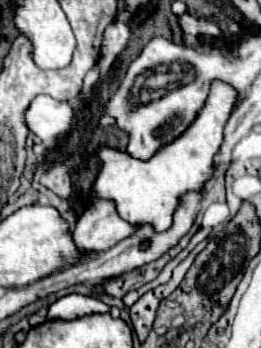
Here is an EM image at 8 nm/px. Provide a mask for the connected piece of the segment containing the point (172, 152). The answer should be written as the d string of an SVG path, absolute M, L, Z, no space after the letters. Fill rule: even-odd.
M213 82L197 122L193 122L193 126L181 138L165 146L165 150L155 154L149 162L129 158L129 154L113 148L101 148L99 158L103 166L93 184L93 190L99 198L113 198L117 202L117 212L127 222L141 222L141 226L153 224L157 230L169 230L177 198L189 190L201 190L201 186L205 186L205 182L213 176L213 156L223 142L223 128L229 120L235 100L237 92L229 84Z

